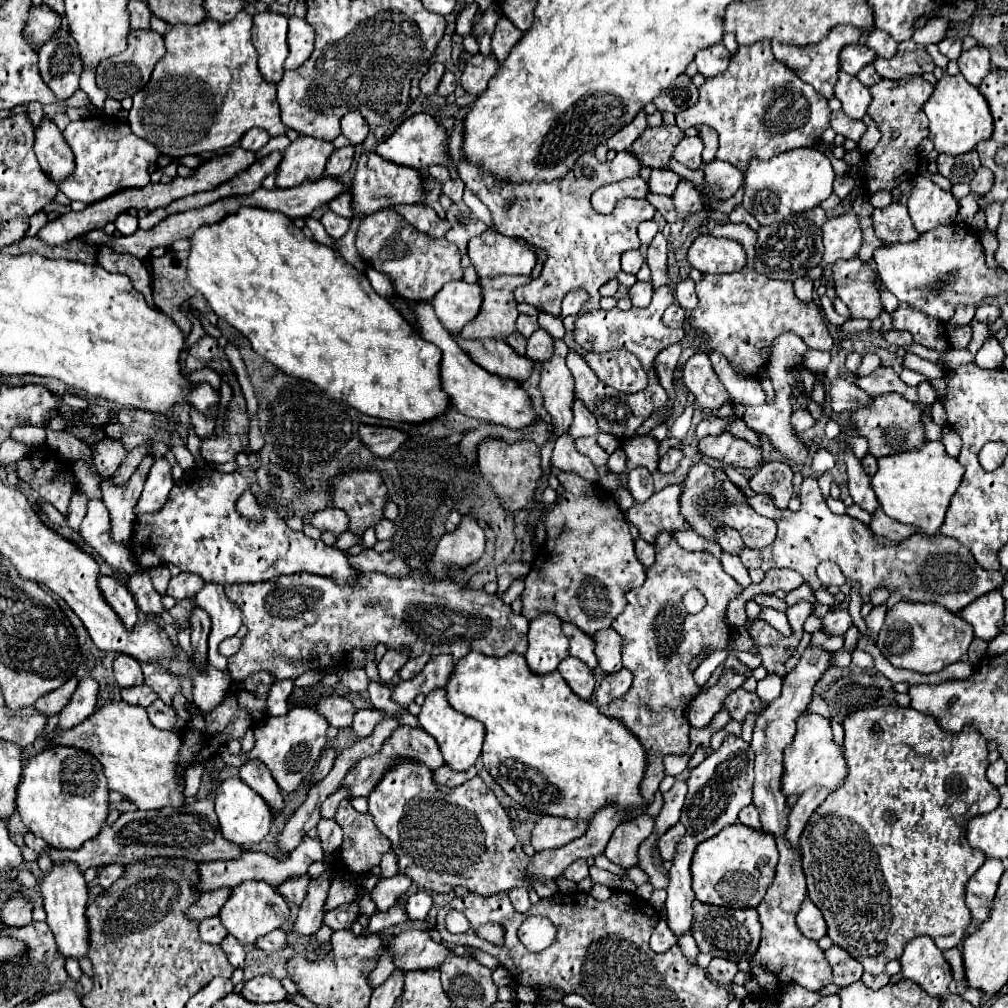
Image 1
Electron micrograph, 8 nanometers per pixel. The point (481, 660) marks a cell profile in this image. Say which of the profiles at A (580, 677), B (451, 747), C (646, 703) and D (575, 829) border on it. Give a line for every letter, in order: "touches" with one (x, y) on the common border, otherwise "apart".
A: touches (571, 688)
B: touches (469, 717)
C: touches (641, 745)
D: touches (565, 818)

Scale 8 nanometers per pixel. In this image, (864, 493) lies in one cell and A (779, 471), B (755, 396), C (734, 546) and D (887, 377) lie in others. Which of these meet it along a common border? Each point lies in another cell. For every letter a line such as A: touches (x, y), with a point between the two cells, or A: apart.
A: apart
B: apart
C: apart
D: apart

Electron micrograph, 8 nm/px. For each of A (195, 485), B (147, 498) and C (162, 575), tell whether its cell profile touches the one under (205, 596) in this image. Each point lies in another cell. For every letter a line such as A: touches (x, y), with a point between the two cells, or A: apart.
A: touches (215, 583)
B: apart
C: apart

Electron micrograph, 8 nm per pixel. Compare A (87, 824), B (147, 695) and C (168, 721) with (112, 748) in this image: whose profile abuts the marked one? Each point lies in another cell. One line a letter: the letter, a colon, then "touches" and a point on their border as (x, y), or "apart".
A: touches (94, 756)
B: touches (133, 704)
C: touches (153, 724)

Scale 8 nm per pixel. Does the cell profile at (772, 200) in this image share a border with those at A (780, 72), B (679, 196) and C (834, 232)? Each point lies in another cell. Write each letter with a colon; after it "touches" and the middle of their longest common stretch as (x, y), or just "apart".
A: touches (776, 154)
B: apart
C: apart

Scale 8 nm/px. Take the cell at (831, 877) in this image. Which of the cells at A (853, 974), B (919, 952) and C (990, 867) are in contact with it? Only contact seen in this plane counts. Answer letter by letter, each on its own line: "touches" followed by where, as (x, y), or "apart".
A: touches (850, 955)
B: touches (919, 936)
C: touches (965, 889)

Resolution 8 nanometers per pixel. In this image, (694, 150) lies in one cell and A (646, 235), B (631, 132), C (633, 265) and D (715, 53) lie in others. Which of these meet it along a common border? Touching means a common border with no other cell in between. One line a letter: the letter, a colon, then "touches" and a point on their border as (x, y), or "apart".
A: apart
B: apart
C: apart
D: apart

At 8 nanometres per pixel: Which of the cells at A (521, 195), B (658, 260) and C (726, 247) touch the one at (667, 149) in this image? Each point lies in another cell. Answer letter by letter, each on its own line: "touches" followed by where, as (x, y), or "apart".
A: touches (635, 157)
B: apart
C: apart

